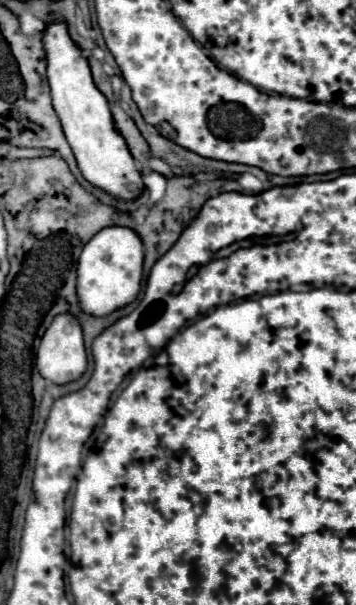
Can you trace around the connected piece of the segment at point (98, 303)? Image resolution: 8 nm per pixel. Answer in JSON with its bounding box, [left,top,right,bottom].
[77,226,143,316]

